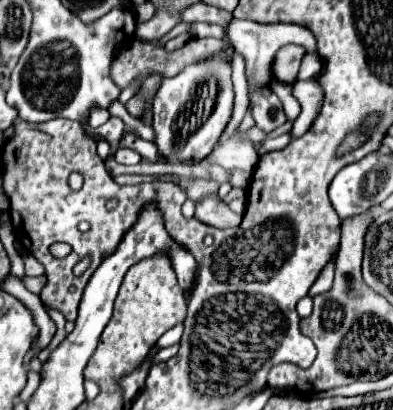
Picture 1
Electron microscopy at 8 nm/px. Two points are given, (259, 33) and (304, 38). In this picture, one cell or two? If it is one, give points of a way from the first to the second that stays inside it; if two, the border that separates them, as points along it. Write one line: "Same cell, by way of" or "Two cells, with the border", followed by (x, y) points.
Same cell, by way of (282, 33)

